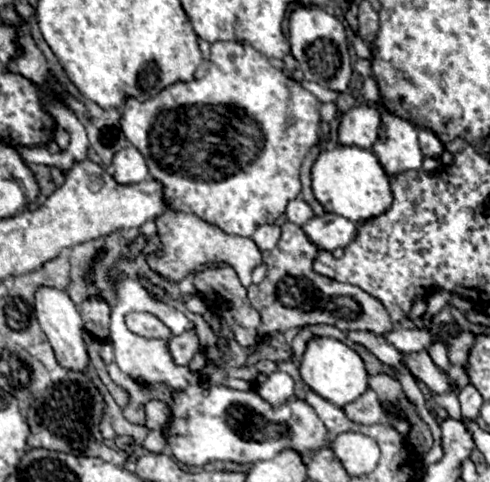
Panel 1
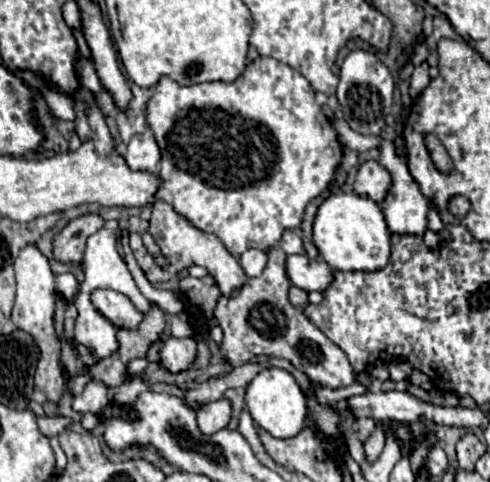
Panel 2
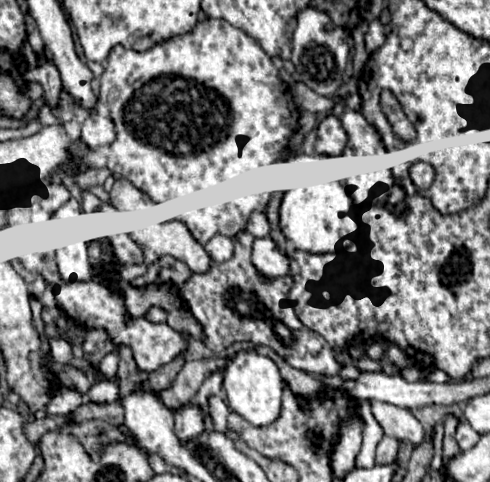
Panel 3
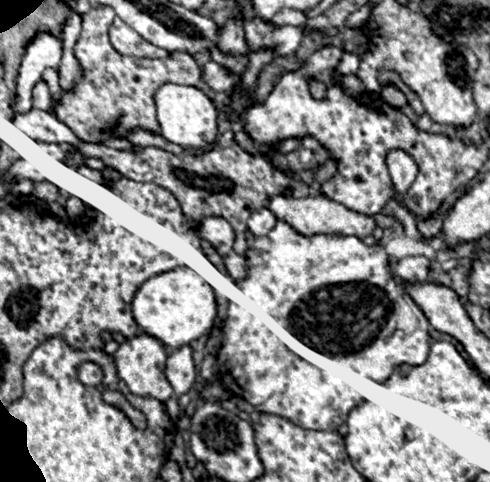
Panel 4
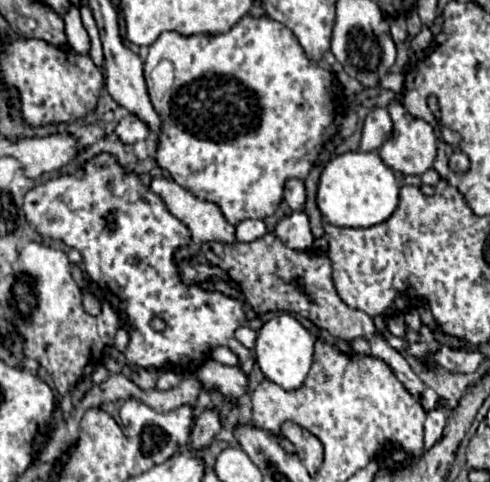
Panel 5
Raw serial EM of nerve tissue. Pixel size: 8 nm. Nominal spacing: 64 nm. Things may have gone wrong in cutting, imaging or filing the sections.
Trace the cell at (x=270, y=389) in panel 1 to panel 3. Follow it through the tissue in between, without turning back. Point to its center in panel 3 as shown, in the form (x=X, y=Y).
(x=189, y=423)

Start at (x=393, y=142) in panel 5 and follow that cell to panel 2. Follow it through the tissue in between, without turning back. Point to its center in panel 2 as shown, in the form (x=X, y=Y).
(x=406, y=211)

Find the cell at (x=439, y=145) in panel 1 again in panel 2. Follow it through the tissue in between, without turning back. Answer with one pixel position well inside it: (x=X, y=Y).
(x=435, y=224)

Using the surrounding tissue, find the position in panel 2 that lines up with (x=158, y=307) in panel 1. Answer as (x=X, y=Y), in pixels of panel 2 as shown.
(x=131, y=294)

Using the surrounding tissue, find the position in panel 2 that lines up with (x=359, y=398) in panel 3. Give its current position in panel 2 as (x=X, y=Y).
(x=379, y=414)

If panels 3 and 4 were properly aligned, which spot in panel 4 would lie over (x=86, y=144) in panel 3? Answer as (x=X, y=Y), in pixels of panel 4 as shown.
(x=412, y=257)

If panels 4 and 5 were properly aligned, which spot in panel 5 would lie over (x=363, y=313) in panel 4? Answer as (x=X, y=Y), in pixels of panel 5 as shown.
(x=199, y=106)

